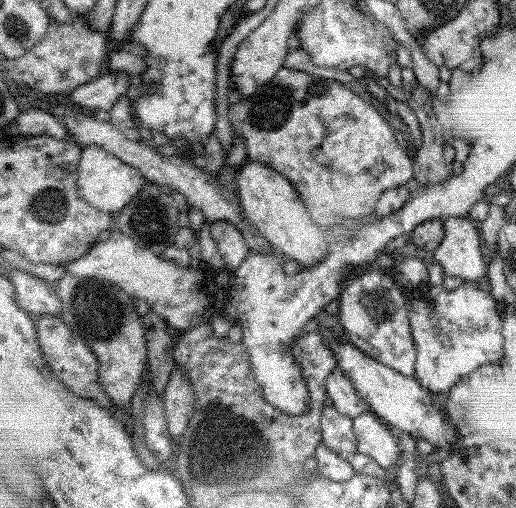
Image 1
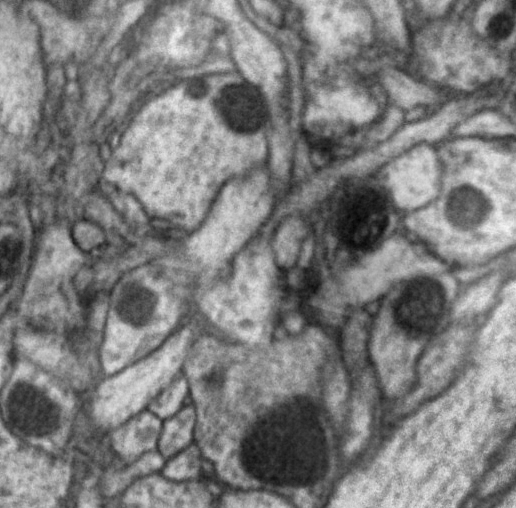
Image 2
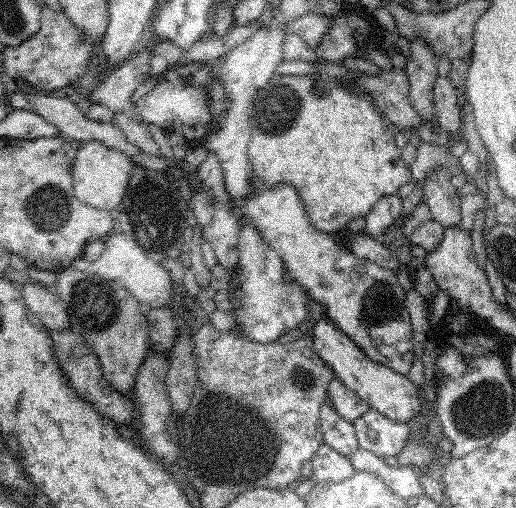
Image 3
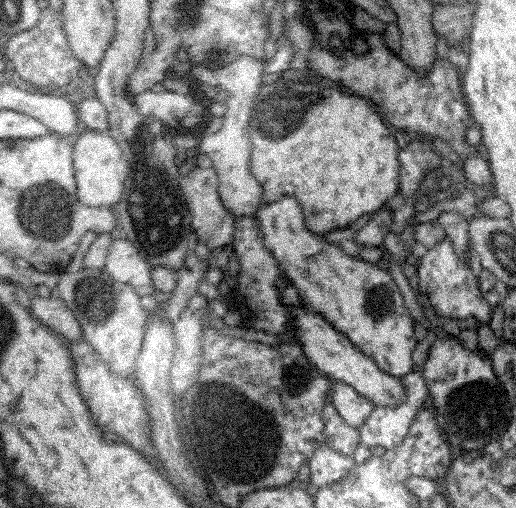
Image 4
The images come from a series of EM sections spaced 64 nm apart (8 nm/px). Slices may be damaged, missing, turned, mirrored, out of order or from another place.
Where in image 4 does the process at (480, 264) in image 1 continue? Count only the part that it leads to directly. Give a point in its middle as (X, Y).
(453, 292)

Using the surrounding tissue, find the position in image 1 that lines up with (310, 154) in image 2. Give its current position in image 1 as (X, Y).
(205, 154)

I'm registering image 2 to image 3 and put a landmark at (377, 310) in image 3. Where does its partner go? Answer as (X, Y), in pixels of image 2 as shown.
(138, 310)

